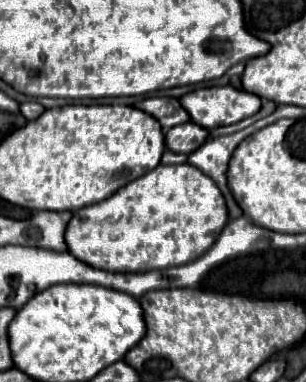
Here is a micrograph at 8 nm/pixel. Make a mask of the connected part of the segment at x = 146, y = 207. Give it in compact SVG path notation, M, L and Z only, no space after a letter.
M190 163L158 165L102 203L78 209L66 229L66 243L76 259L98 269L152 271L198 259L214 245L226 223L226 199L208 175Z

